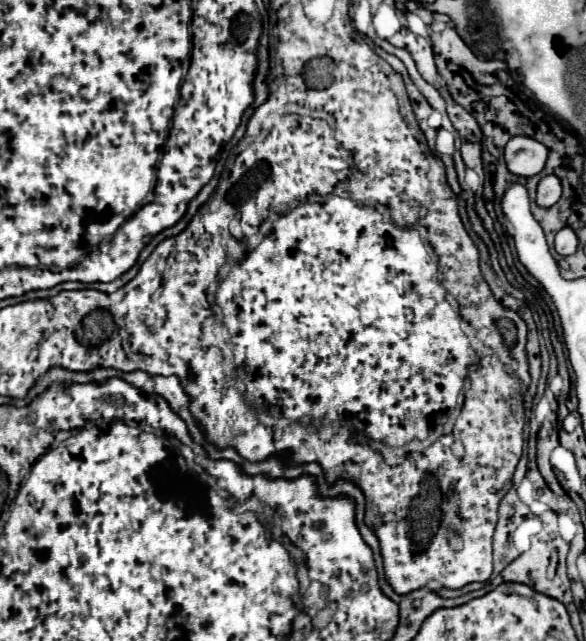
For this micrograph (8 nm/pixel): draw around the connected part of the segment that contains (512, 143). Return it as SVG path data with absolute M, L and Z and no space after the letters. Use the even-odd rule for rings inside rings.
M512 137L504 149L508 171L518 177L538 175L546 165L548 149L530 137Z

